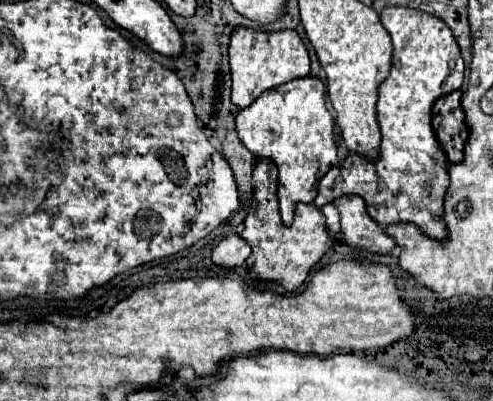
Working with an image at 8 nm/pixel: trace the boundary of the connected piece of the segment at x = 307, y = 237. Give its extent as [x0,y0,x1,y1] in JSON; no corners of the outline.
[242,161,332,293]

